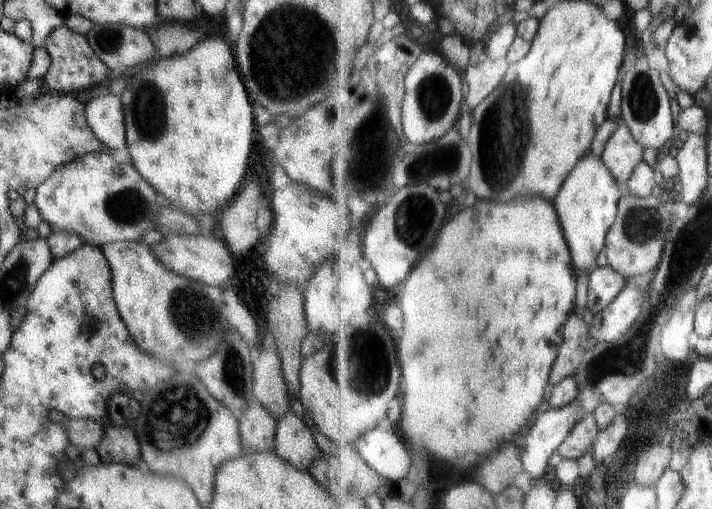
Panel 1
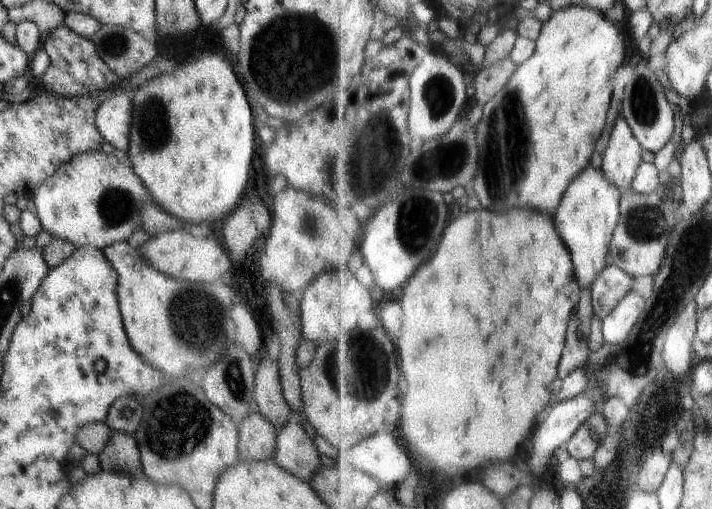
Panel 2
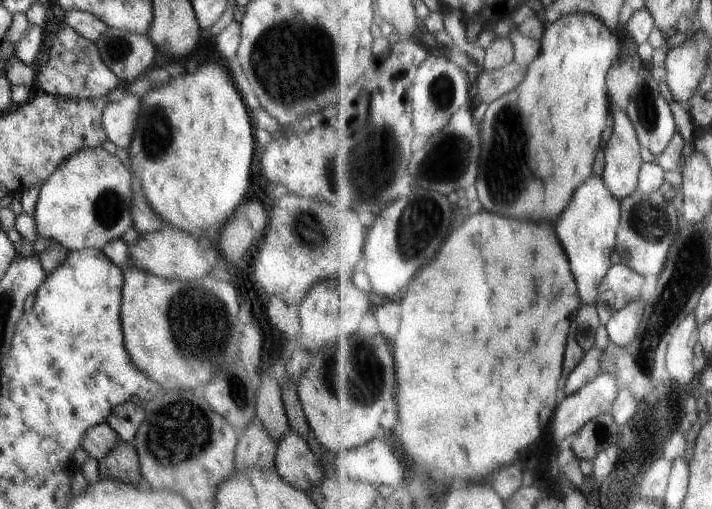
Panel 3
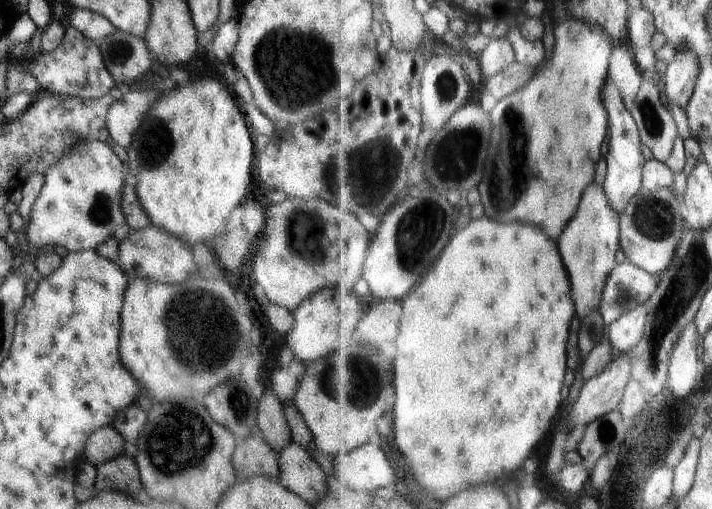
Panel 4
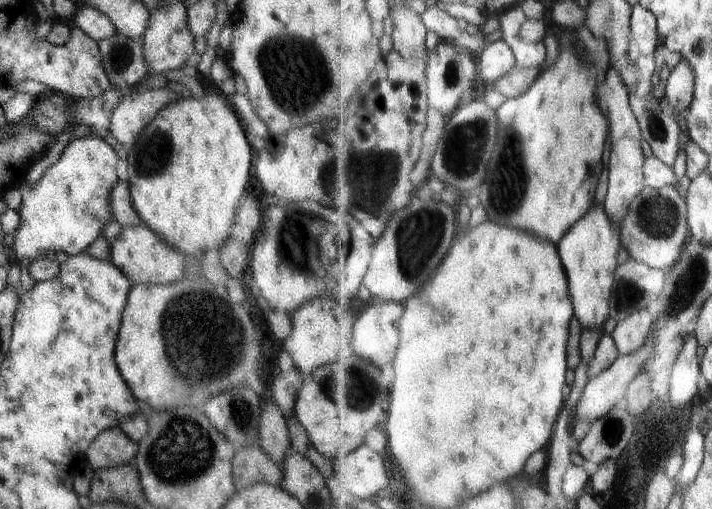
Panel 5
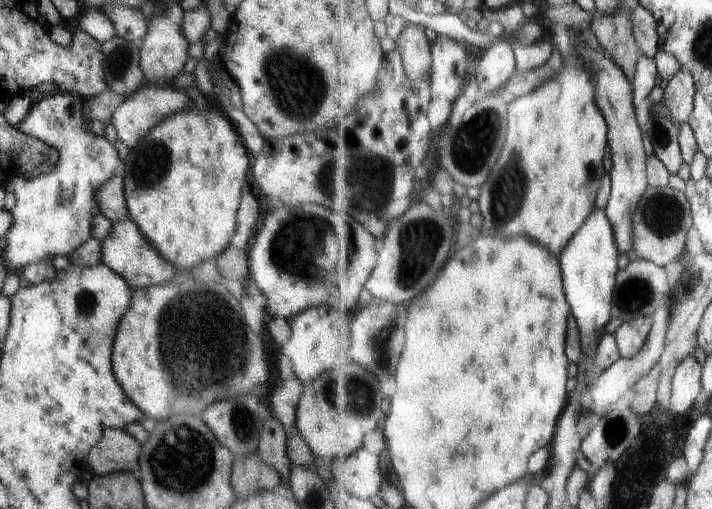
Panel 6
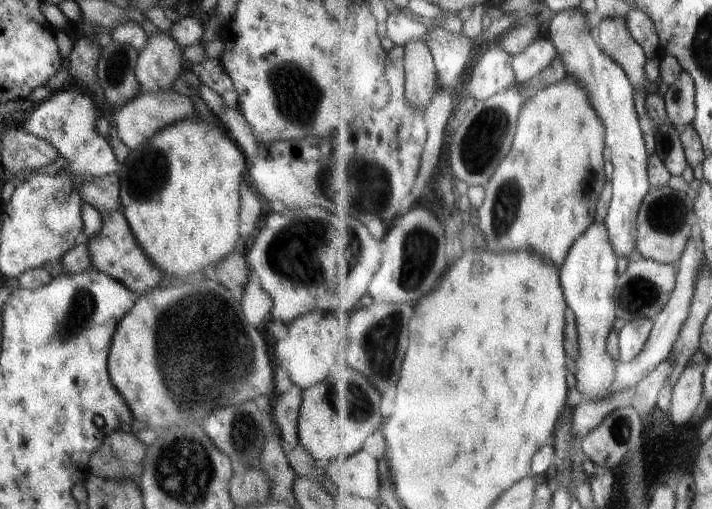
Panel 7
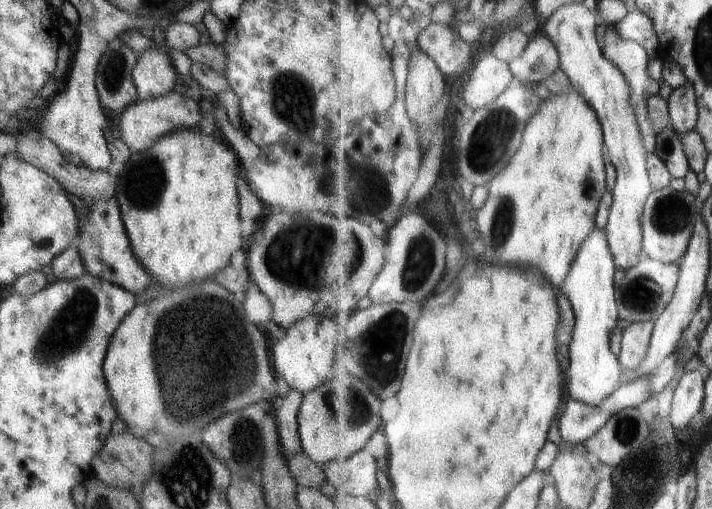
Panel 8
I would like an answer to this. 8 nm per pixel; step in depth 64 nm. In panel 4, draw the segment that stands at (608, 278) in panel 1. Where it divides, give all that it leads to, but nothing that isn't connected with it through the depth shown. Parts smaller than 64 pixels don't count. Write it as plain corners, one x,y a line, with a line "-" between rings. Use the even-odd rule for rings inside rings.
630,259
619,264
610,275
605,288
601,314
608,325
616,323
632,309
648,306
652,294
658,290
660,276
639,267

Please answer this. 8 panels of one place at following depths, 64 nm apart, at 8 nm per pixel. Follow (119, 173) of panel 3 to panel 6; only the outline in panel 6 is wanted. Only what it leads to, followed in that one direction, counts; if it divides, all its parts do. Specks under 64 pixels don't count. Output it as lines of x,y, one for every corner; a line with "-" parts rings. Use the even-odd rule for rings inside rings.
63,91
49,98
38,97
25,119
16,126
55,148
59,160
54,170
47,174
27,180
14,177
9,183
15,194
15,206
11,210
12,224
5,236
7,244
1,250
8,272
20,273
28,265
48,261
54,256
68,256
92,238
90,218
100,213
95,192
114,176
121,160
106,137
91,133
84,101
77,94

